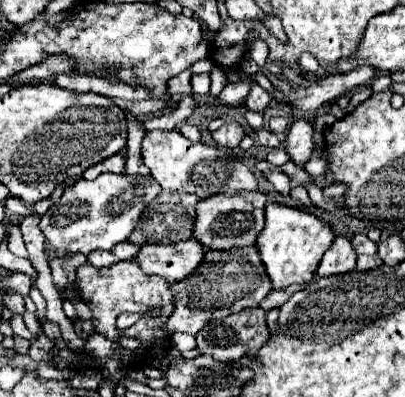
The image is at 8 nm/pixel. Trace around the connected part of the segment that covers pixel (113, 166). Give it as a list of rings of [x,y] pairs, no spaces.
[[[121,149],[117,155],[113,155],[113,157],[109,157],[109,159],[101,161],[99,165],[87,169],[87,171],[83,173],[83,177],[85,177],[85,179],[95,179],[97,175],[101,175],[101,173],[105,173],[105,171],[109,171],[109,173],[123,173],[125,163],[127,163],[127,149]]]

